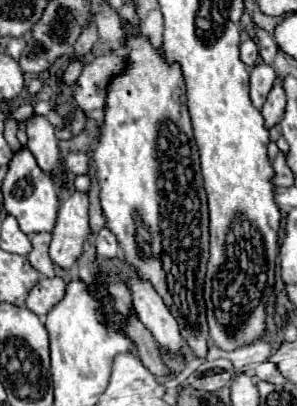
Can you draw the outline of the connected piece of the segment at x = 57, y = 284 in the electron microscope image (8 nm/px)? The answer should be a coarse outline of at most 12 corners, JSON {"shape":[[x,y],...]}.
{"shape":[[40,278],[26,308],[44,318],[64,298],[62,278]]}

